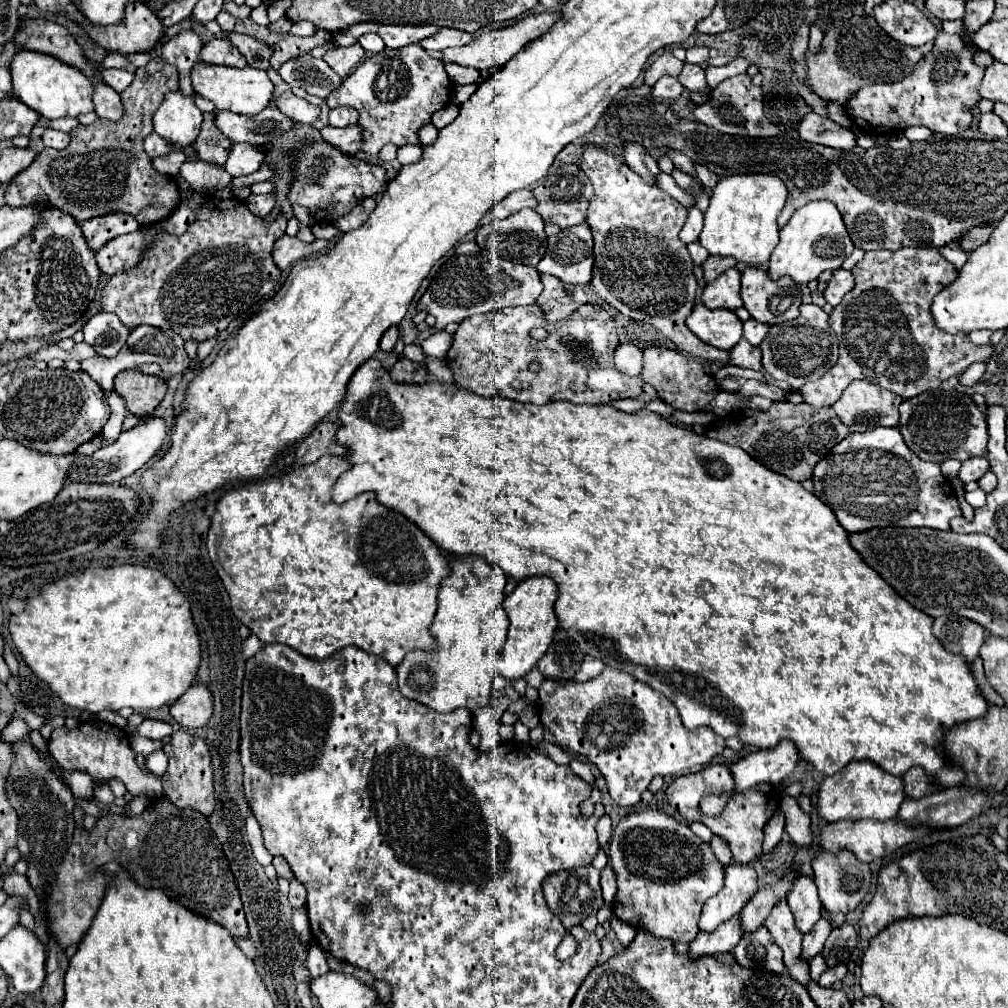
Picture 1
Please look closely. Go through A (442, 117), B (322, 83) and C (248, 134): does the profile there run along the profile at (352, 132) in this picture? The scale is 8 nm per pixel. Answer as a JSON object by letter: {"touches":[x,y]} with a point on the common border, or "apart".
{"A":"apart","B":"apart","C":"apart"}

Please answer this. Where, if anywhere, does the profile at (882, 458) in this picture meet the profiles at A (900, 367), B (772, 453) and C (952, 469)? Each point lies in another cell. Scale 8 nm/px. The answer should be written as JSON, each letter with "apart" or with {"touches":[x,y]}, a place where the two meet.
{"A":"apart","B":{"touches":[827,454]},"C":{"touches":[943,474]}}

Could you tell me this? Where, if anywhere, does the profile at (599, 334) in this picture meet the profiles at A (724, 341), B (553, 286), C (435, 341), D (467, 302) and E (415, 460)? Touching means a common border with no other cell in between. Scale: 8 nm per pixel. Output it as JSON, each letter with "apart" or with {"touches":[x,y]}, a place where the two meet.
{"A":"apart","B":{"touches":[558,321]},"C":{"touches":[449,347]},"D":{"touches":[496,310]},"E":{"touches":[528,402]}}

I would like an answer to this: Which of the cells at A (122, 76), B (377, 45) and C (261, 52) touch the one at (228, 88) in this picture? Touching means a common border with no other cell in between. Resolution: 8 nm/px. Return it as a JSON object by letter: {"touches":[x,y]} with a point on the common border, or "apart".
{"A":"apart","B":"apart","C":{"touches":[256,67]}}

